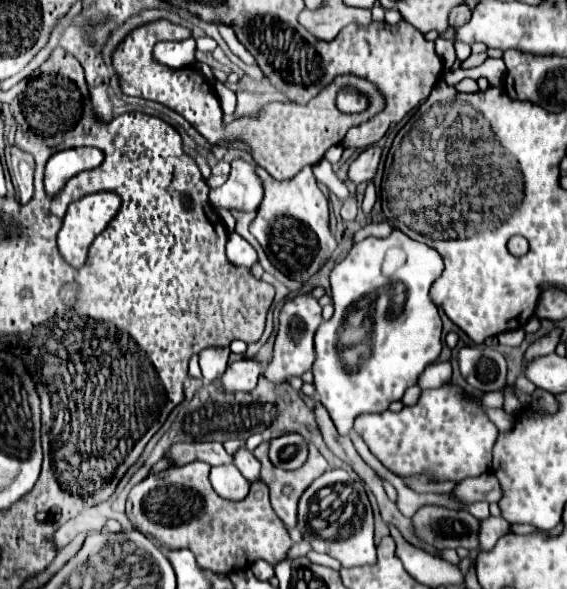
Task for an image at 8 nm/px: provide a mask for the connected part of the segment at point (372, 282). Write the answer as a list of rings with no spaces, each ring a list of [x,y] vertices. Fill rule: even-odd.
[[[393,230],[387,238],[375,238],[369,236],[363,242],[355,244],[347,258],[339,262],[331,272],[331,298],[335,304],[335,314],[331,320],[323,322],[315,334],[315,364],[311,368],[313,372],[313,386],[317,390],[317,398],[323,402],[323,406],[329,410],[331,420],[337,426],[337,432],[341,436],[347,436],[353,428],[353,420],[359,414],[365,412],[385,412],[391,402],[401,400],[405,390],[413,386],[423,370],[437,360],[441,354],[441,318],[437,312],[437,306],[429,298],[431,284],[441,276],[443,272],[443,258],[429,248],[427,244],[415,242],[401,230]],[[361,298],[373,300],[373,346],[371,346],[371,360],[355,372],[355,376],[347,376],[343,368],[339,368],[339,360],[335,360],[335,336],[338,328],[343,324],[344,317],[351,312],[353,304]]]

